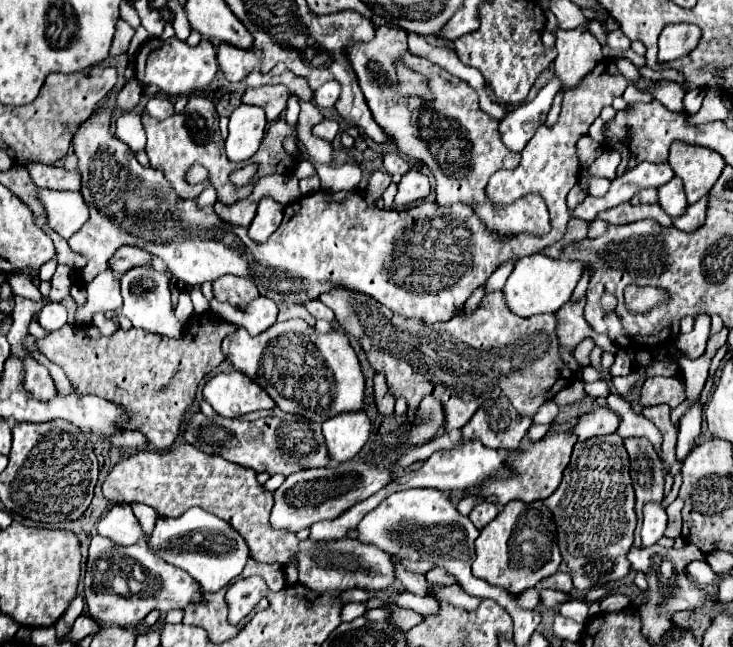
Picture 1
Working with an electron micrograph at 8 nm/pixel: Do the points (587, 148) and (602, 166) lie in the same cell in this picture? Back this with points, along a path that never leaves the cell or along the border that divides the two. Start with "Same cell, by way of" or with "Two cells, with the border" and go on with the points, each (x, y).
Two cells, with the border (581, 167), (587, 168), (588, 166), (590, 166), (590, 164), (592, 164), (592, 162), (594, 162), (594, 160), (598, 158), (601, 150)

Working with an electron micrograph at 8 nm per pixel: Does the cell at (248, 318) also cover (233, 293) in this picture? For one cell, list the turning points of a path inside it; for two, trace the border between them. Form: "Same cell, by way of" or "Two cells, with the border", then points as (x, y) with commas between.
Two cells, with the border (214, 299), (219, 303), (228, 303), (236, 310), (242, 311), (261, 295)

